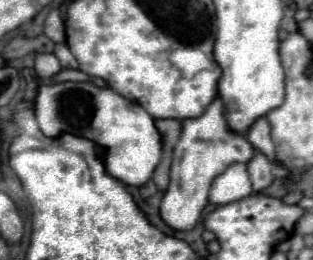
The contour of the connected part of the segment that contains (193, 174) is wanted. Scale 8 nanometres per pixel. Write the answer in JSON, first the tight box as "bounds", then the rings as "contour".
{"bounds":[160,95,254,231],"contour":[[[220,95],[196,119],[182,121],[182,133],[174,147],[174,161],[170,167],[172,181],[160,203],[160,217],[172,231],[192,231],[200,221],[202,209],[208,203],[208,189],[216,175],[232,163],[248,163],[254,155],[252,145],[242,133],[234,133],[224,117]]]}

